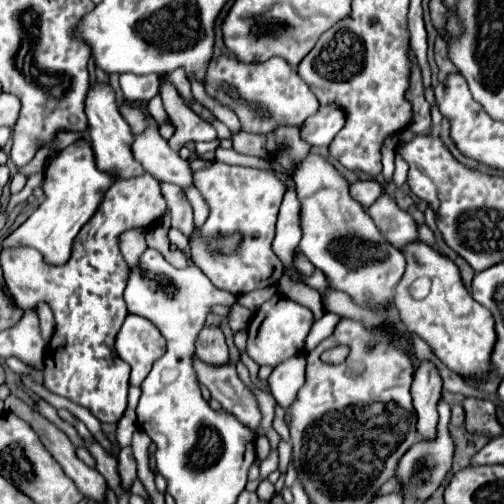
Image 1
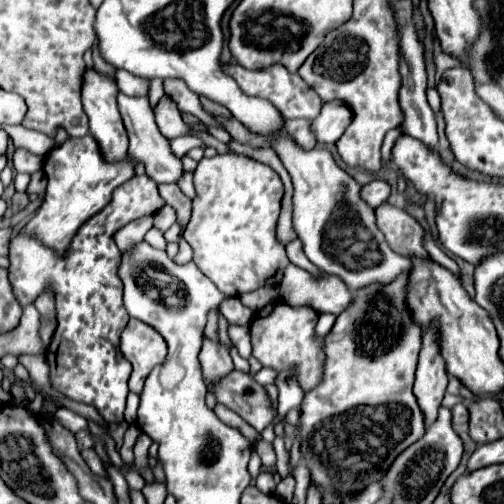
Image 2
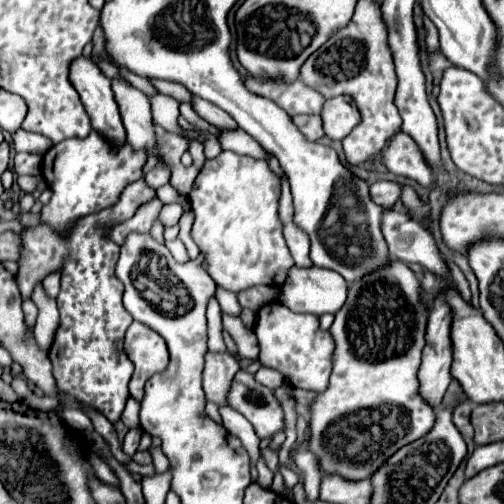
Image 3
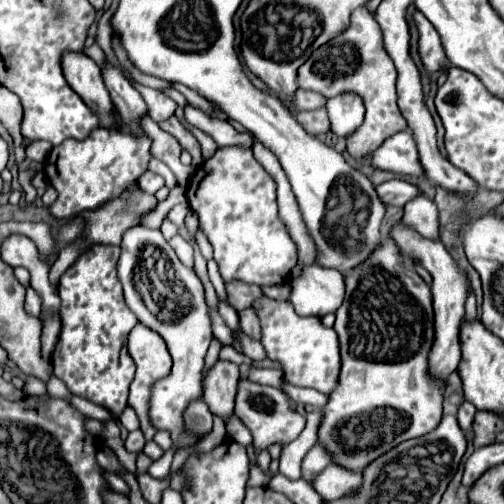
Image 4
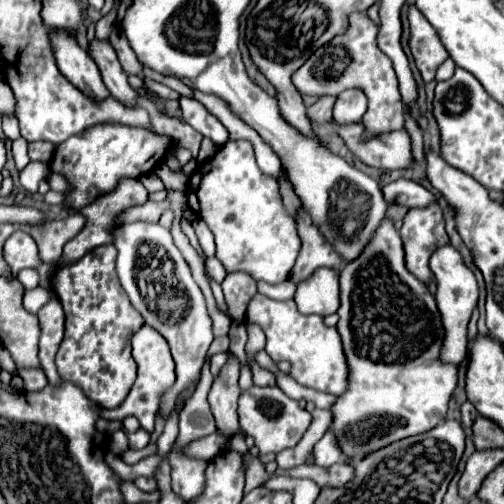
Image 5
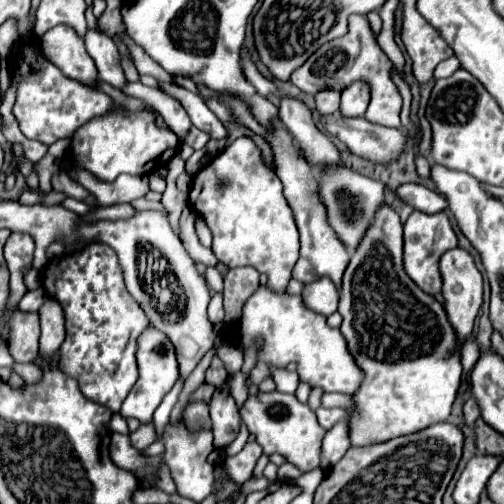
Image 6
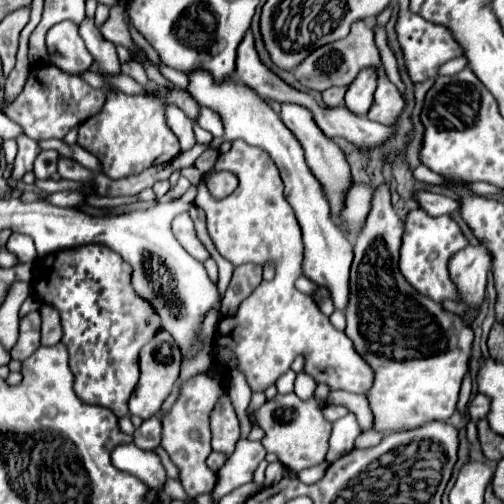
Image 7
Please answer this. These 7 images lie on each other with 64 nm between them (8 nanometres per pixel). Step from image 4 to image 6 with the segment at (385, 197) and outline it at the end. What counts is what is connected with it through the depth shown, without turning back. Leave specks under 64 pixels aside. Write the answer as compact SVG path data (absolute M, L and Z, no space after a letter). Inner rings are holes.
M404 184L404 186L400 186L398 196L406 204L412 204L416 210L428 212L428 214L444 212L448 208L448 200L444 200L444 196L428 190L426 186L420 186L420 184Z

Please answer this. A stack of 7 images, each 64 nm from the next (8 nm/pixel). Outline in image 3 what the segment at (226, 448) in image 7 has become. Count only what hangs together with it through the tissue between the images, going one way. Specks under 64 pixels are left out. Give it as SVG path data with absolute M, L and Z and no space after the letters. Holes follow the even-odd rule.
M206 354L206 366L204 366L204 392L206 400L214 402L216 406L228 406L228 388L240 370L238 362L228 354Z

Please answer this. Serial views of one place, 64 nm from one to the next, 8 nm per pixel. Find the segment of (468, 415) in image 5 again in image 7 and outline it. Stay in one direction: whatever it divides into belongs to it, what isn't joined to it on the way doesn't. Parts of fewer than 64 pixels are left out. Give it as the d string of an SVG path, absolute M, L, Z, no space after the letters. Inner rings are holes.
M476 394L474 400L470 402L470 418L472 418L472 420L486 418L488 410L490 410L490 400L488 400L488 396L484 396L484 394Z

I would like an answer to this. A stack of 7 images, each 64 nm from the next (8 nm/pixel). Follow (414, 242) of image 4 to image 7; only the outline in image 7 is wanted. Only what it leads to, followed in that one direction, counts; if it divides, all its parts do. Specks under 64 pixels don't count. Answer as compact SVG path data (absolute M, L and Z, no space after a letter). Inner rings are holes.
M484 244L468 246L452 256L448 270L462 294L462 302L480 304L484 300L484 286L490 268L492 254L488 254Z

